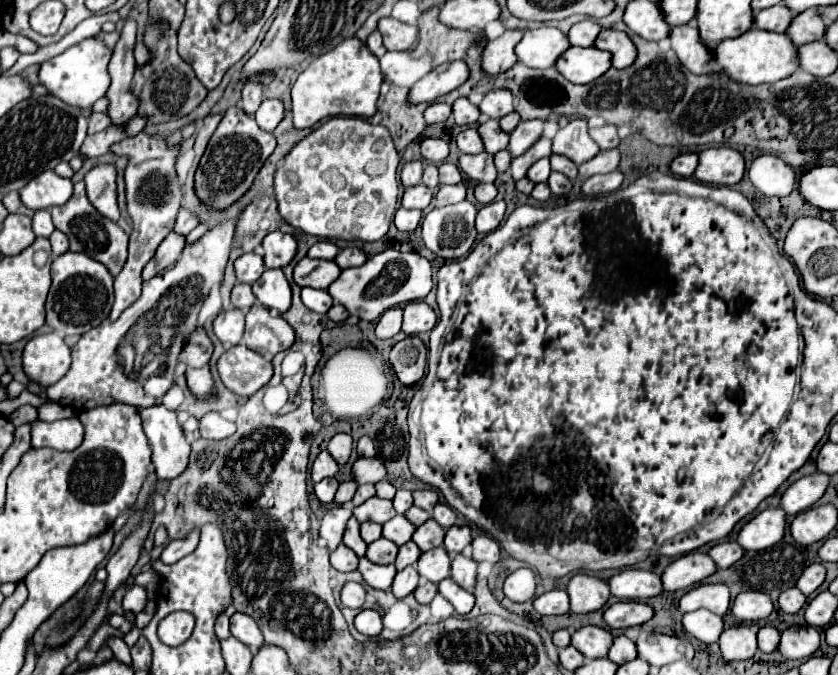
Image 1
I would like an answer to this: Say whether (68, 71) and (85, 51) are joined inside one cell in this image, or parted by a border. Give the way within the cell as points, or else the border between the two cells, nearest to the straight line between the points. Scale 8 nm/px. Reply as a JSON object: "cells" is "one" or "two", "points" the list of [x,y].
{"cells":"one","points":[[78,61]]}

